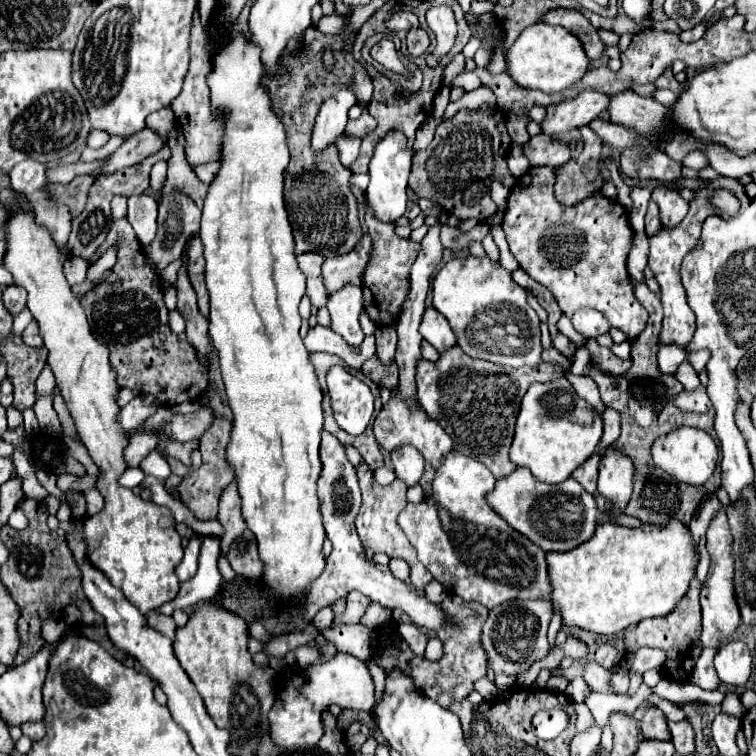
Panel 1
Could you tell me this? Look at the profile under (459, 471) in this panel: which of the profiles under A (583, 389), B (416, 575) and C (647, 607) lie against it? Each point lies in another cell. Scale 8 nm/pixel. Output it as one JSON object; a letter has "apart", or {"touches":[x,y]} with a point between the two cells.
{"A":"apart","B":{"touches":[411,543]},"C":{"touches":[548,576]}}

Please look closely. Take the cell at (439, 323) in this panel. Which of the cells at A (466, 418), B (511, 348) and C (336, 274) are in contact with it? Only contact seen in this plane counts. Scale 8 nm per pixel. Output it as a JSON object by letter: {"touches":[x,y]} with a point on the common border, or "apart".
{"A":{"touches":[448,346]},"B":{"touches":[447,322]},"C":"apart"}

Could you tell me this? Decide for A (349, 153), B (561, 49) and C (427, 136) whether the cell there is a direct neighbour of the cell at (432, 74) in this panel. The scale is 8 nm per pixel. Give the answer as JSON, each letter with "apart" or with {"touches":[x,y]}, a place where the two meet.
{"A":{"touches":[359,154]},"B":"apart","C":{"touches":[417,129]}}

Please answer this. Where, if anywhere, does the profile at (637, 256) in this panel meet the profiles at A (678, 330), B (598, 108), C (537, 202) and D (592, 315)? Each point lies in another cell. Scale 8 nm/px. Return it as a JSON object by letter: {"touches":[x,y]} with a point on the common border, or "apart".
{"A":{"touches":[648,249]},"B":"apart","C":{"touches":[627,259]},"D":"apart"}

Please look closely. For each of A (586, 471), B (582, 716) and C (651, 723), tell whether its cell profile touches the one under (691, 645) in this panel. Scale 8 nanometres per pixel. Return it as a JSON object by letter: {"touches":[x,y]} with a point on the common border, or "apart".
{"A":"apart","B":"apart","C":"apart"}

